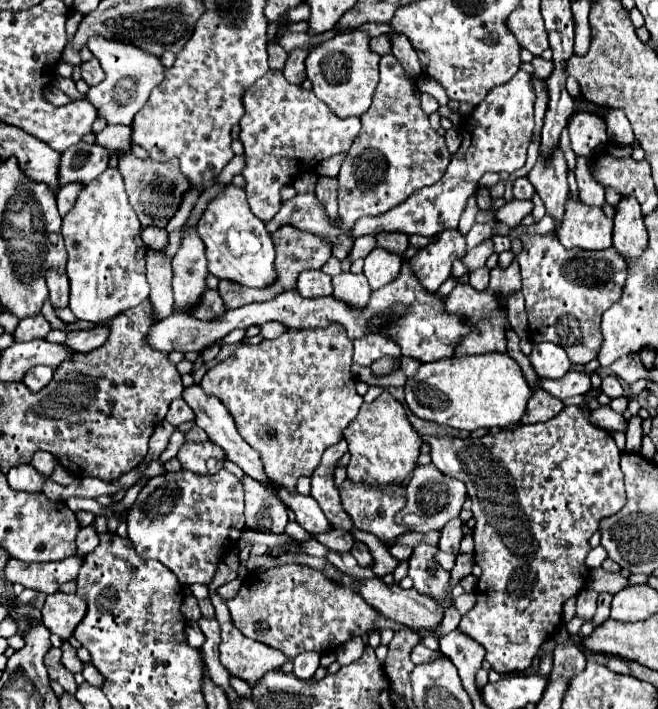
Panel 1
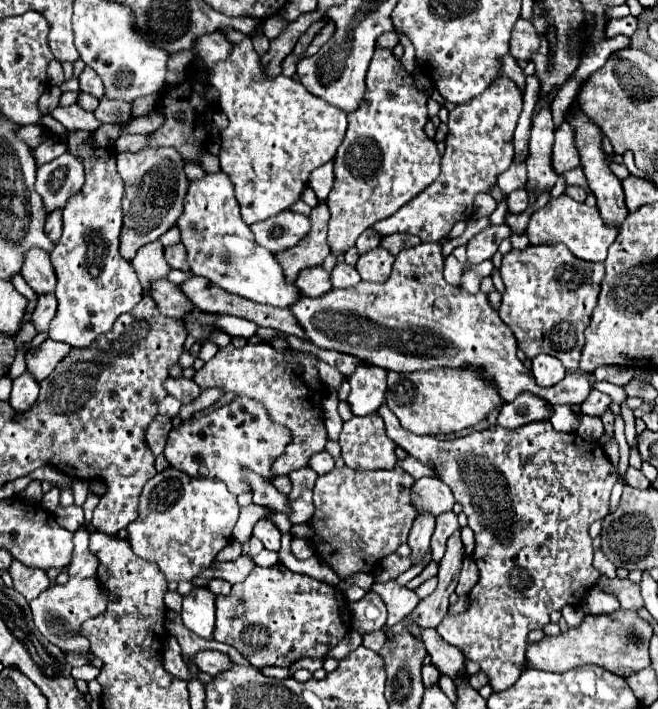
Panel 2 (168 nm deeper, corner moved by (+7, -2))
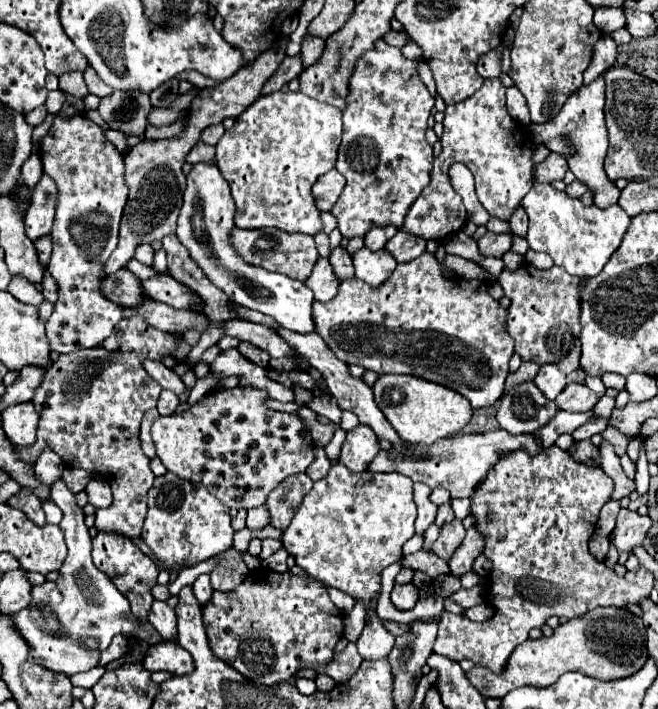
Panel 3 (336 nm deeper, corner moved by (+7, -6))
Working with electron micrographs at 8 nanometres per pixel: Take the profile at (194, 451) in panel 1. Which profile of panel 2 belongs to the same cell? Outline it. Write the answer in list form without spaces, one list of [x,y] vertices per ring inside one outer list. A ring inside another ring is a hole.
[[[243,397],[223,405],[221,409],[211,411],[201,419],[189,419],[183,421],[179,427],[171,429],[163,455],[171,463],[171,467],[191,477],[203,477],[201,471],[205,467],[205,477],[217,477],[227,485],[227,489],[233,495],[239,495],[243,491],[251,491],[251,487],[245,483],[241,475],[241,467],[249,467],[263,477],[271,477],[269,465],[275,457],[279,457],[285,451],[285,445],[289,441],[289,429],[273,425],[261,403]]]

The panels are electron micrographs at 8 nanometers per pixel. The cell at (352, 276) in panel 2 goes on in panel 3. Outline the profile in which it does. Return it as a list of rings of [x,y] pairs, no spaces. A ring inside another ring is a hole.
[[[335,247],[329,255],[329,261],[333,265],[333,271],[335,275],[345,281],[345,279],[351,279],[353,277],[353,263],[351,263],[351,255],[347,253],[347,249],[343,247]]]

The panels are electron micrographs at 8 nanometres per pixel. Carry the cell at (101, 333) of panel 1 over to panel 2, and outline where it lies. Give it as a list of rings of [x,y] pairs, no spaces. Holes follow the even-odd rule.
[[[47,339],[43,345],[29,351],[29,355],[27,355],[27,371],[31,371],[37,381],[43,381],[71,349],[73,347],[69,347],[65,343]]]

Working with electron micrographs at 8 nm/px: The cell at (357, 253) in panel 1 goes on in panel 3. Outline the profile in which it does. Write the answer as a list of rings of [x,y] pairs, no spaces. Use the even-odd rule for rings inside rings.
[[[385,225],[385,227],[373,227],[367,235],[365,235],[365,247],[369,247],[371,251],[379,251],[385,247],[385,243],[397,233],[397,229],[393,225]]]

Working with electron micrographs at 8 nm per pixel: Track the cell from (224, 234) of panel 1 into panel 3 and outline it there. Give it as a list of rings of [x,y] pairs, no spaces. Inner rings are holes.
[[[197,163],[187,175],[187,189],[183,193],[183,207],[177,223],[177,237],[187,247],[189,255],[203,269],[213,285],[225,291],[241,307],[259,311],[267,317],[273,317],[279,325],[295,333],[313,333],[315,323],[311,315],[313,291],[295,279],[289,279],[281,273],[271,273],[261,267],[245,263],[235,249],[229,245],[229,233],[235,227],[233,223],[235,203],[231,199],[231,189],[217,165]]]

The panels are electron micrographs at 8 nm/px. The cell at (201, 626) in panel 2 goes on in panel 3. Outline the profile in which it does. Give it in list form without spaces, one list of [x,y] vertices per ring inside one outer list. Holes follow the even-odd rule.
[[[203,573],[203,575],[197,577],[197,581],[193,583],[193,593],[195,593],[195,597],[197,597],[197,601],[201,605],[209,603],[209,599],[213,595],[213,587],[211,587],[211,581],[209,581],[209,573]]]

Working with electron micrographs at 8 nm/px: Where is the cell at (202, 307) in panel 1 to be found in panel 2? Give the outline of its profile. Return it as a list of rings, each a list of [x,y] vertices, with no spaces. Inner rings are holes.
[[[155,281],[151,297],[157,303],[157,309],[167,317],[185,317],[185,313],[193,309],[193,303],[181,293],[181,287],[171,281]]]

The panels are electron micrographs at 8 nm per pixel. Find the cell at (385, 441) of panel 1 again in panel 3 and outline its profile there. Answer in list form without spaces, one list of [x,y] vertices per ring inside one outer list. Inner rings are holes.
[[[359,425],[347,433],[347,439],[341,449],[339,463],[343,463],[353,473],[367,471],[367,465],[379,453],[377,435],[367,425]]]

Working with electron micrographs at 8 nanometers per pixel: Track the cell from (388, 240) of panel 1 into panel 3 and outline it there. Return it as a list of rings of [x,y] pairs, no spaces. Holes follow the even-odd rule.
[[[397,231],[397,235],[393,239],[389,239],[385,249],[397,259],[397,263],[405,263],[405,261],[413,261],[415,257],[425,253],[425,245],[427,245],[425,239]]]

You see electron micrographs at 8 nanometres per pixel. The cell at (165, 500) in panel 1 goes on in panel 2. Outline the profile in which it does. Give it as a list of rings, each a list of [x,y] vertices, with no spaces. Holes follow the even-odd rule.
[[[173,467],[157,473],[143,487],[139,517],[129,523],[129,543],[141,559],[159,565],[167,581],[195,581],[209,569],[213,557],[231,541],[239,517],[239,503],[221,481],[195,479]]]

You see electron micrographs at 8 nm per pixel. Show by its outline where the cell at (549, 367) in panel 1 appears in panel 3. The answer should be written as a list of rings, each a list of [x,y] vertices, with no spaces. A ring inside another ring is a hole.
[[[543,365],[533,381],[545,393],[547,399],[555,399],[567,385],[565,373],[561,373],[557,365]]]

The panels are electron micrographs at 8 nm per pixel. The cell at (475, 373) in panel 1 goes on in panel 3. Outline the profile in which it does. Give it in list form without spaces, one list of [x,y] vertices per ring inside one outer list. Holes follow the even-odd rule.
[[[381,375],[375,385],[375,403],[397,431],[397,435],[407,443],[431,445],[437,439],[459,433],[471,419],[471,405],[465,397],[437,383],[413,375]]]

